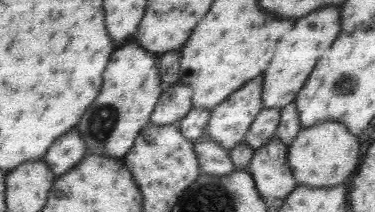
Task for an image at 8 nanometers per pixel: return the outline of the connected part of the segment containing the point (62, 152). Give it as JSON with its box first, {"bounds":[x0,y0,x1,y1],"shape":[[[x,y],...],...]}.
{"bounds":[41,129,88,177],"shape":[[[73,129],[67,135],[63,135],[63,139],[57,139],[47,149],[47,153],[41,160],[49,167],[49,171],[53,171],[53,175],[61,177],[69,169],[73,169],[87,153],[88,151],[85,149],[85,145],[81,143],[77,131]]]}

